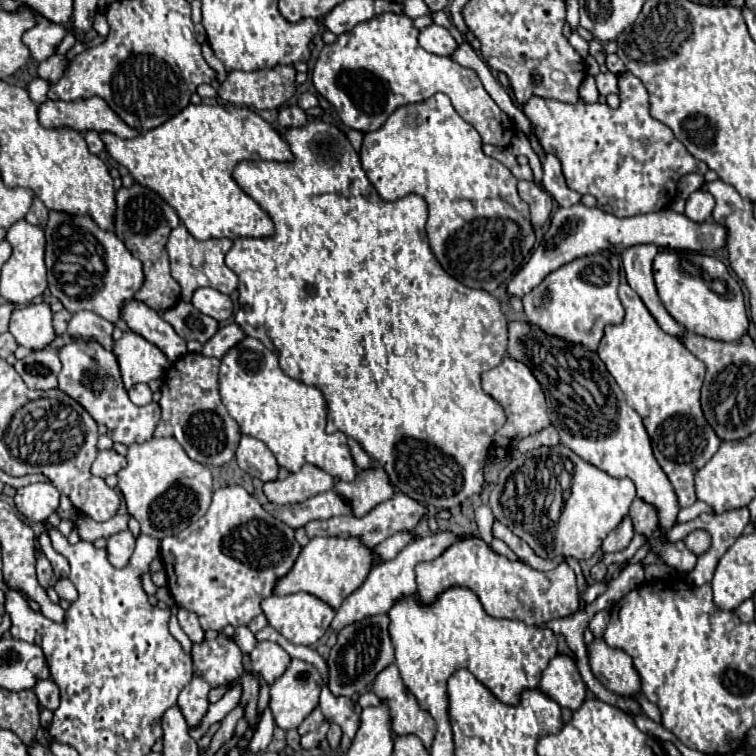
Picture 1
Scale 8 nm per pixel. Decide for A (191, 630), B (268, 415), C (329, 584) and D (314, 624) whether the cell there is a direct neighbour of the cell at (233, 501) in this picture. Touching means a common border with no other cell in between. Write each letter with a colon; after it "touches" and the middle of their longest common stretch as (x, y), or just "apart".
A: touches (195, 615)
B: apart
C: touches (289, 571)
D: touches (261, 602)

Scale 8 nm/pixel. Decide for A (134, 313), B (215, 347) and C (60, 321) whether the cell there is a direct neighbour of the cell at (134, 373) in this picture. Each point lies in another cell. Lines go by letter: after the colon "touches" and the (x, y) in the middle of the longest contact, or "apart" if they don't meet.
A: touches (150, 342)
B: apart
C: apart

